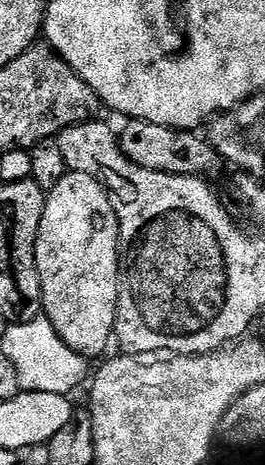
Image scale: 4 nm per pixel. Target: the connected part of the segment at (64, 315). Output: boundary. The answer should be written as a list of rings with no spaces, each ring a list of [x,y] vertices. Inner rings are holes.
[[[68,171],[65,176],[60,178],[55,188],[47,192],[45,214],[41,218],[41,226],[35,243],[35,261],[39,267],[41,290],[43,291],[42,315],[46,316],[49,322],[52,323],[53,329],[73,351],[79,352],[80,355],[86,358],[99,355],[99,357],[102,357],[104,355],[102,352],[106,350],[107,343],[110,345],[115,335],[115,319],[117,318],[117,302],[119,301],[119,219],[113,210],[111,193],[99,181],[89,174]]]

